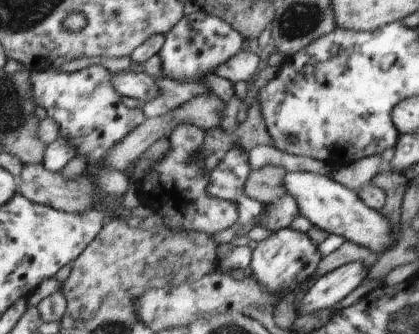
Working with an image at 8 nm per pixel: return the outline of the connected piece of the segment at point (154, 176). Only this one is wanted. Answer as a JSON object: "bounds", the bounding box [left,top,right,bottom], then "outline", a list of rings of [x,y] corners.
{"bounds":[132,126,239,236],"outline":[[[195,126],[173,128],[168,136],[169,150],[151,168],[132,192],[132,204],[145,206],[153,210],[162,219],[162,225],[177,232],[202,232],[215,236],[227,228],[235,227],[239,218],[237,204],[209,196],[207,184],[210,173],[204,170],[205,160],[197,158],[197,150],[202,146],[205,129]]]}

